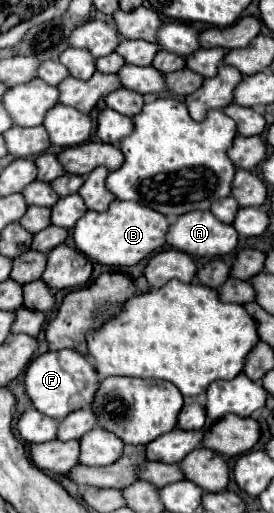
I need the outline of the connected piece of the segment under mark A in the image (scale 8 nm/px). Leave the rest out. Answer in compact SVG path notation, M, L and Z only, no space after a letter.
M188 212L178 216L178 220L170 226L168 244L176 250L182 250L190 256L224 256L236 250L238 246L238 232L234 226L216 220L212 212Z

